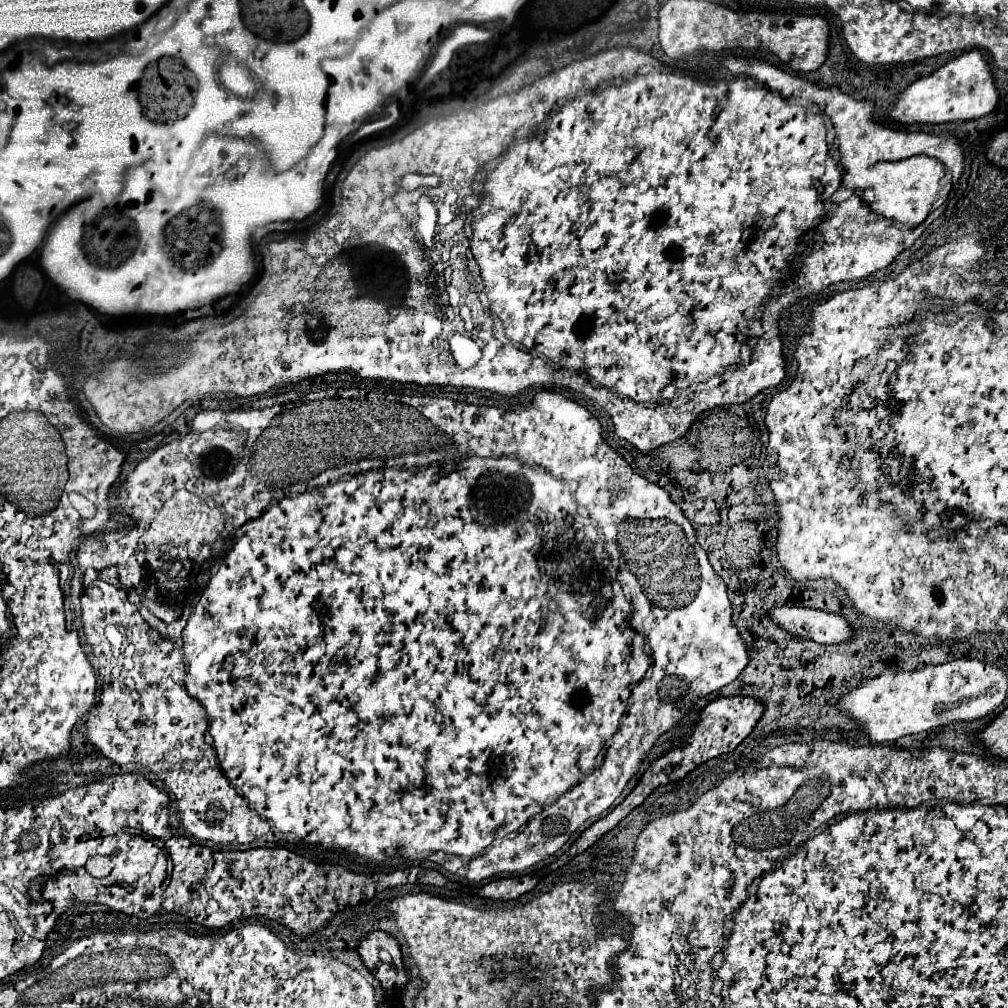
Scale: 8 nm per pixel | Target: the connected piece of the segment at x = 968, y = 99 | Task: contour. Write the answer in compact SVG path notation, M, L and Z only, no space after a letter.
M971 50L961 54L959 58L947 62L931 76L919 78L901 90L889 108L887 116L899 124L943 124L957 120L981 118L993 110L997 104L997 90L979 50Z

